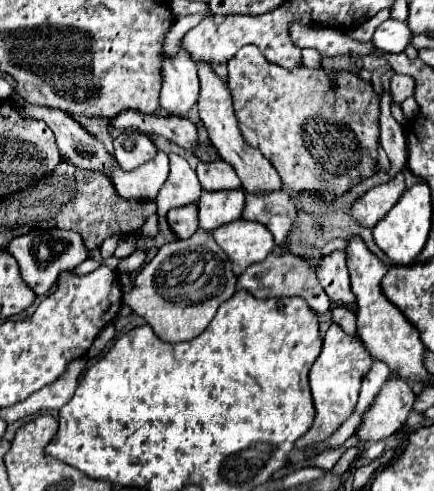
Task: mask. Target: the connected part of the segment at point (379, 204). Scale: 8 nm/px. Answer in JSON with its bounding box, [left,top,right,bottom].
[352,172,406,228]

